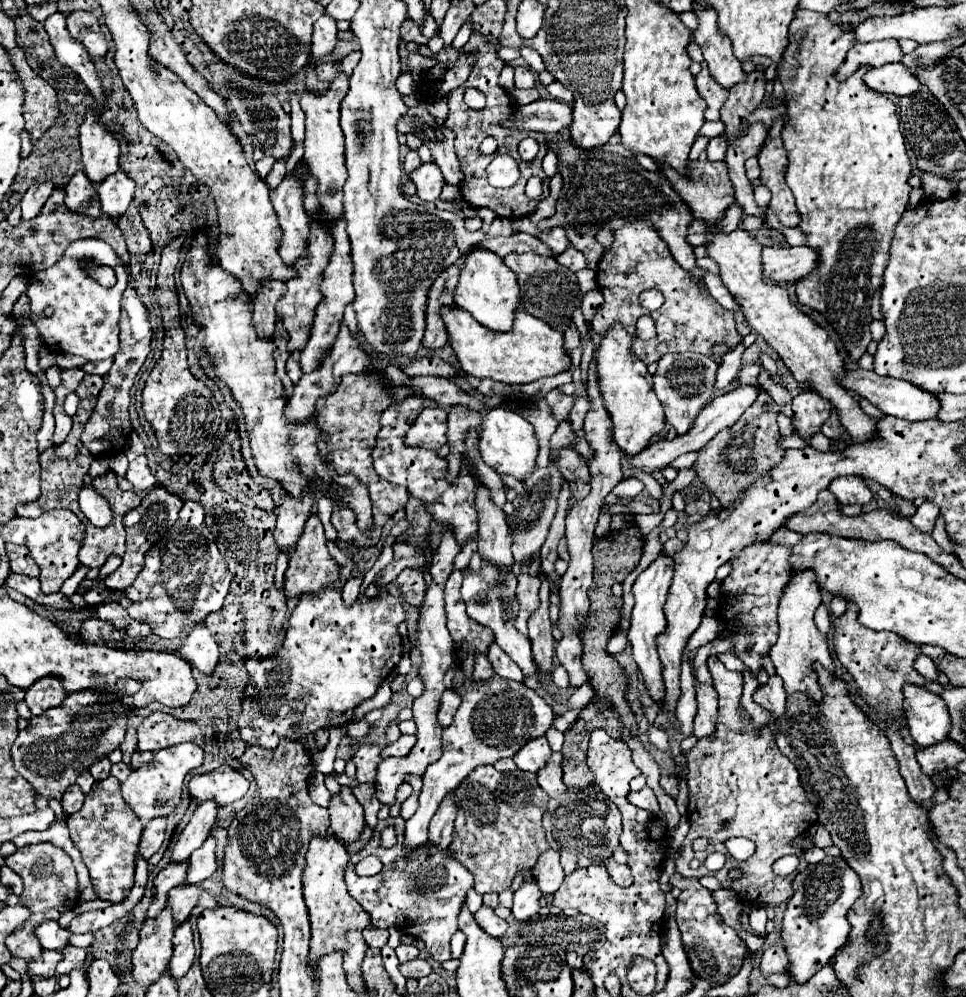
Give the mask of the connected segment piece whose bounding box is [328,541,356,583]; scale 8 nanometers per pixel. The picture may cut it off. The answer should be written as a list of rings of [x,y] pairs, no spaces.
[[[328,541],[328,551],[330,551],[330,555],[336,559],[336,563],[340,565],[340,581],[342,583],[346,583],[348,579],[350,579],[350,575],[352,575],[352,569],[354,569],[354,561],[352,561],[352,557],[350,555],[346,555],[340,547],[338,547],[338,543],[336,541]]]

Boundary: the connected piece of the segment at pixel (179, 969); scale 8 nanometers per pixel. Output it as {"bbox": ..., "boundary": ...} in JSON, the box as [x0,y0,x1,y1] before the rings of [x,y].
{"bbox":[170,921,194,979],"boundary":[[[184,921],[176,927],[174,933],[174,955],[170,959],[170,975],[174,979],[182,979],[186,971],[194,963],[194,943],[192,943],[192,929],[190,923]]]}

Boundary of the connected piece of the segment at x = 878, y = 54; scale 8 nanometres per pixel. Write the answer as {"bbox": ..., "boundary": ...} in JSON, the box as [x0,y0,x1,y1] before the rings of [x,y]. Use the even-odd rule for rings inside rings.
{"bbox":[836,39,904,79],"boundary":[[[886,39],[886,41],[876,41],[876,43],[856,43],[852,51],[848,51],[844,65],[838,69],[836,79],[848,79],[860,65],[872,65],[872,67],[882,67],[886,63],[900,61],[904,57],[898,41]]]}

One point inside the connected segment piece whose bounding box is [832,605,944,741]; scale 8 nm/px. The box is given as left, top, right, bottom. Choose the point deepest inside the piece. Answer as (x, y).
(881, 663)

